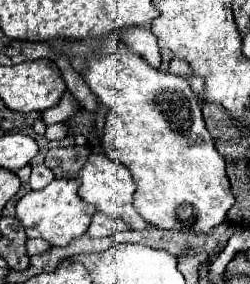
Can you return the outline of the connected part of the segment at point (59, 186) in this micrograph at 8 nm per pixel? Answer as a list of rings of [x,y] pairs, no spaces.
[[[54,179],[50,185],[46,185],[40,191],[26,193],[16,203],[16,217],[22,221],[26,235],[46,239],[50,245],[68,245],[72,239],[84,235],[88,231],[88,225],[94,215],[94,205],[86,203],[82,197],[78,197],[78,185],[80,179]]]

